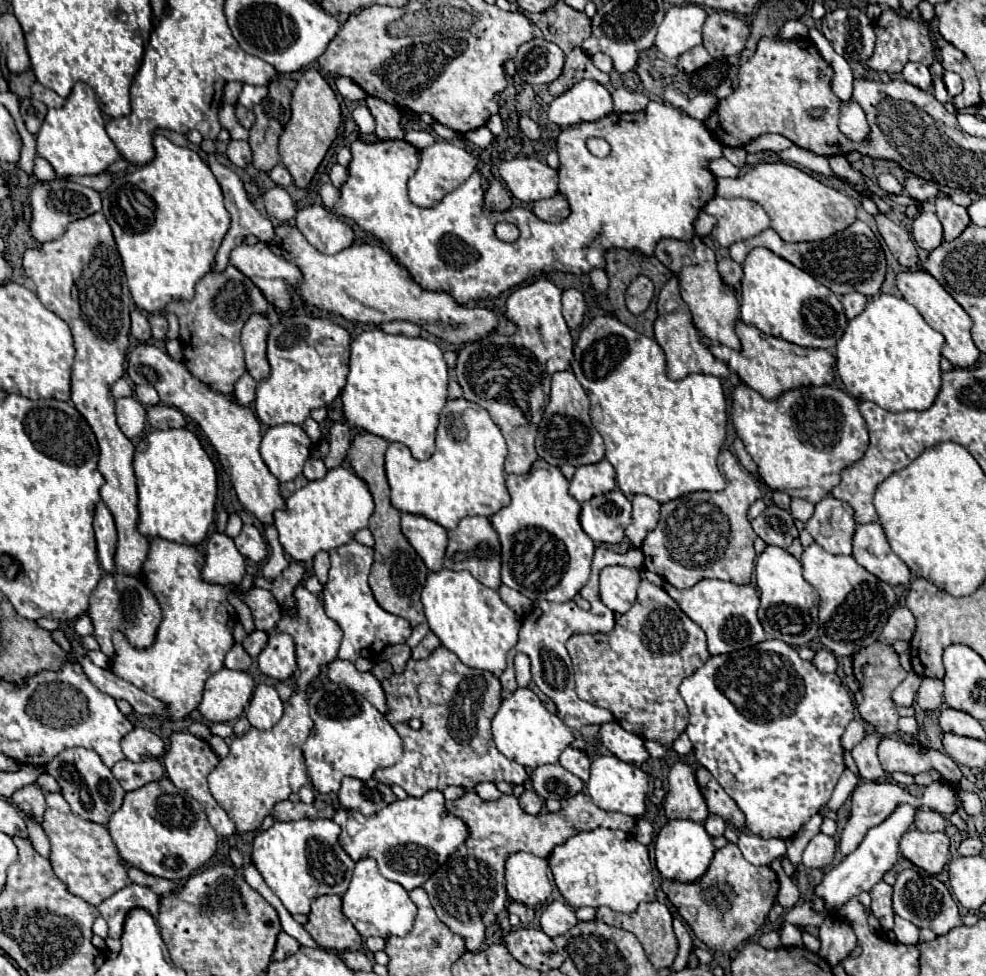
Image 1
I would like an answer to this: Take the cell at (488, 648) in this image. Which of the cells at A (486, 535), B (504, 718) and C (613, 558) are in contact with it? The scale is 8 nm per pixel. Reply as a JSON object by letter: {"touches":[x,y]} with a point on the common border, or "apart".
{"A":{"touches":[472,576]},"B":"apart","C":{"touches":[511,648]}}

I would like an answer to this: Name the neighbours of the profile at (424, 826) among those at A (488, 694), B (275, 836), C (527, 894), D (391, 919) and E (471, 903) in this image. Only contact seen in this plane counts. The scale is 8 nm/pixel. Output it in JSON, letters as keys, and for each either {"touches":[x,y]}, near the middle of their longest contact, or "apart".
{"A":{"touches":[426,793]},"B":{"touches":[340,843]},"C":"apart","D":{"touches":[382,873]},"E":{"touches":[459,846]}}

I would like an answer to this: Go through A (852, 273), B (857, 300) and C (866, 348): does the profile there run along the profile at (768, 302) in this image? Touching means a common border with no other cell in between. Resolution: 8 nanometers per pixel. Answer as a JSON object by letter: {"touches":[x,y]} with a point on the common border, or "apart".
{"A":{"touches":[795,266]},"B":{"touches":[843,308]},"C":{"touches":[841,336]}}

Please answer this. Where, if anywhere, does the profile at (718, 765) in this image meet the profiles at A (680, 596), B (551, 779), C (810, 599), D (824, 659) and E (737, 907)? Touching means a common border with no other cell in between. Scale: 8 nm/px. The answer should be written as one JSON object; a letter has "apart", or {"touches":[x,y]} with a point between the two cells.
{"A":{"touches":[740,647]},"B":"apart","C":{"touches":[782,640]},"D":{"touches":[821,670]},"E":"apart"}

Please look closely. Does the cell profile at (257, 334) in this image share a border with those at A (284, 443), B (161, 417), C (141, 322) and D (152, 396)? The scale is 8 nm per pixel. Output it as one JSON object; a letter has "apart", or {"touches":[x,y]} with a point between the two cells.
{"A":"apart","B":"apart","C":"apart","D":"apart"}

